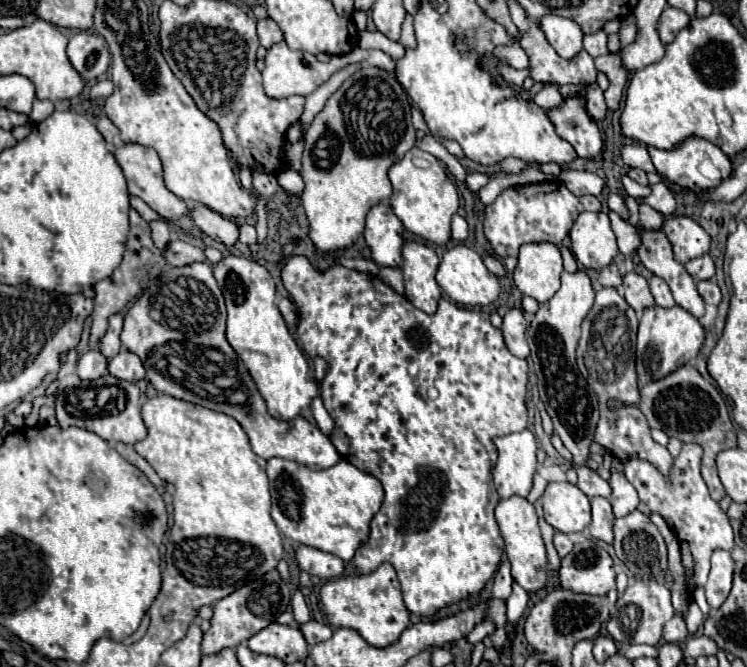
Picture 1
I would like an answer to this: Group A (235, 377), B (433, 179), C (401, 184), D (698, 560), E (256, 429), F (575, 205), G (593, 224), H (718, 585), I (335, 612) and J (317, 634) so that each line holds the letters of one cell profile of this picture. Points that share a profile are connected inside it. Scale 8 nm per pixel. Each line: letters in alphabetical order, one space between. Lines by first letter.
A E
B C
D
F
G
H
I
J

